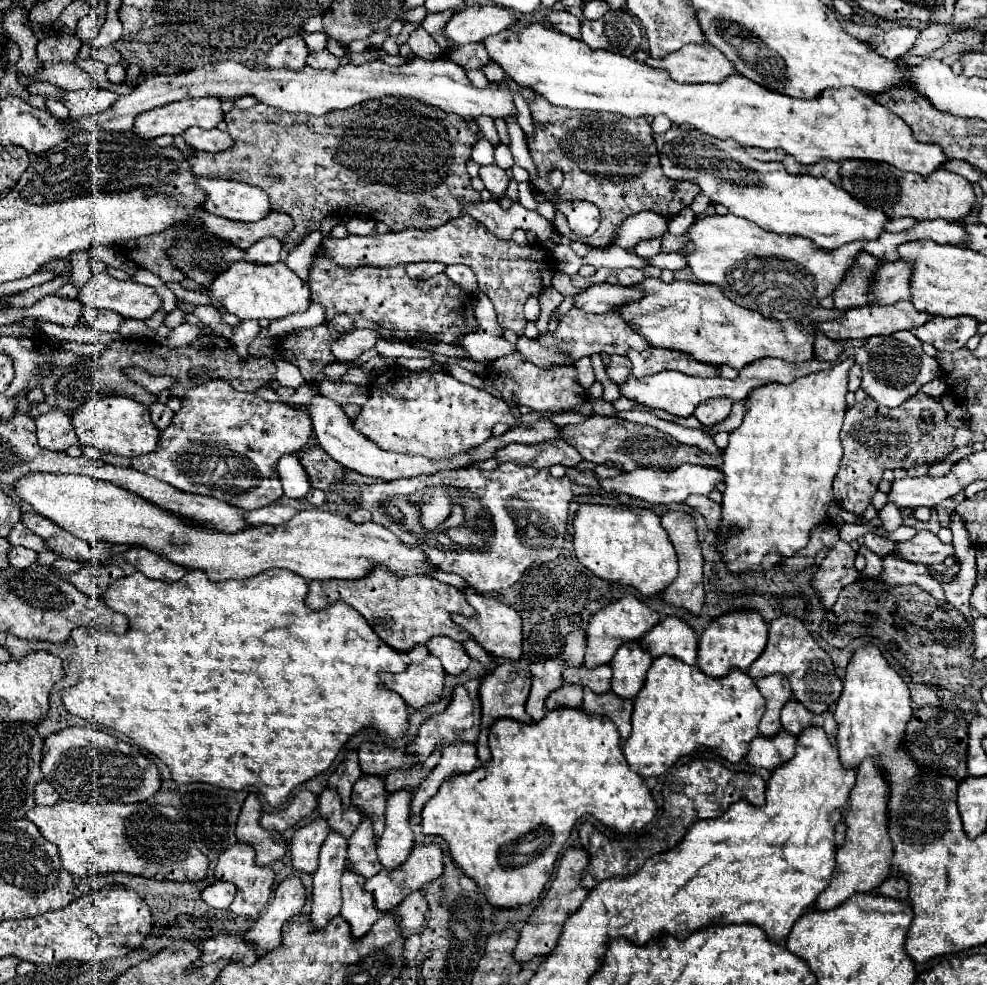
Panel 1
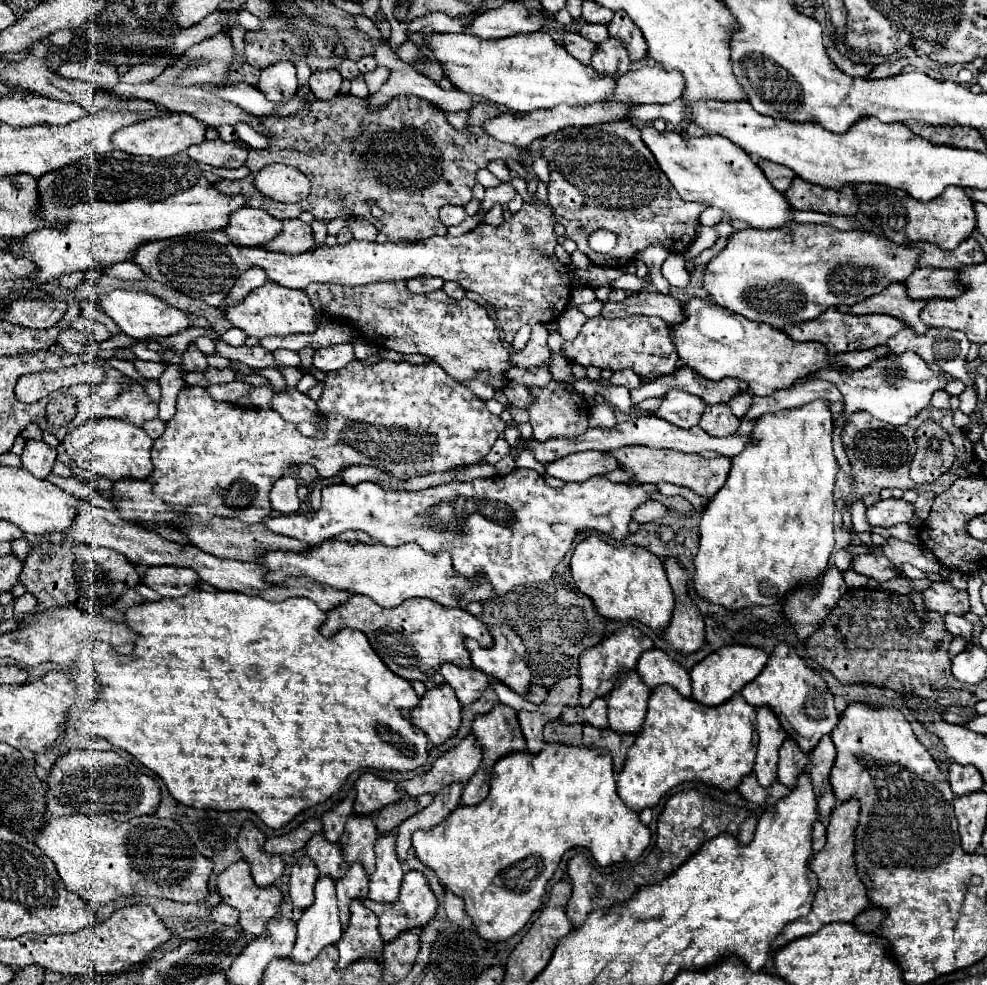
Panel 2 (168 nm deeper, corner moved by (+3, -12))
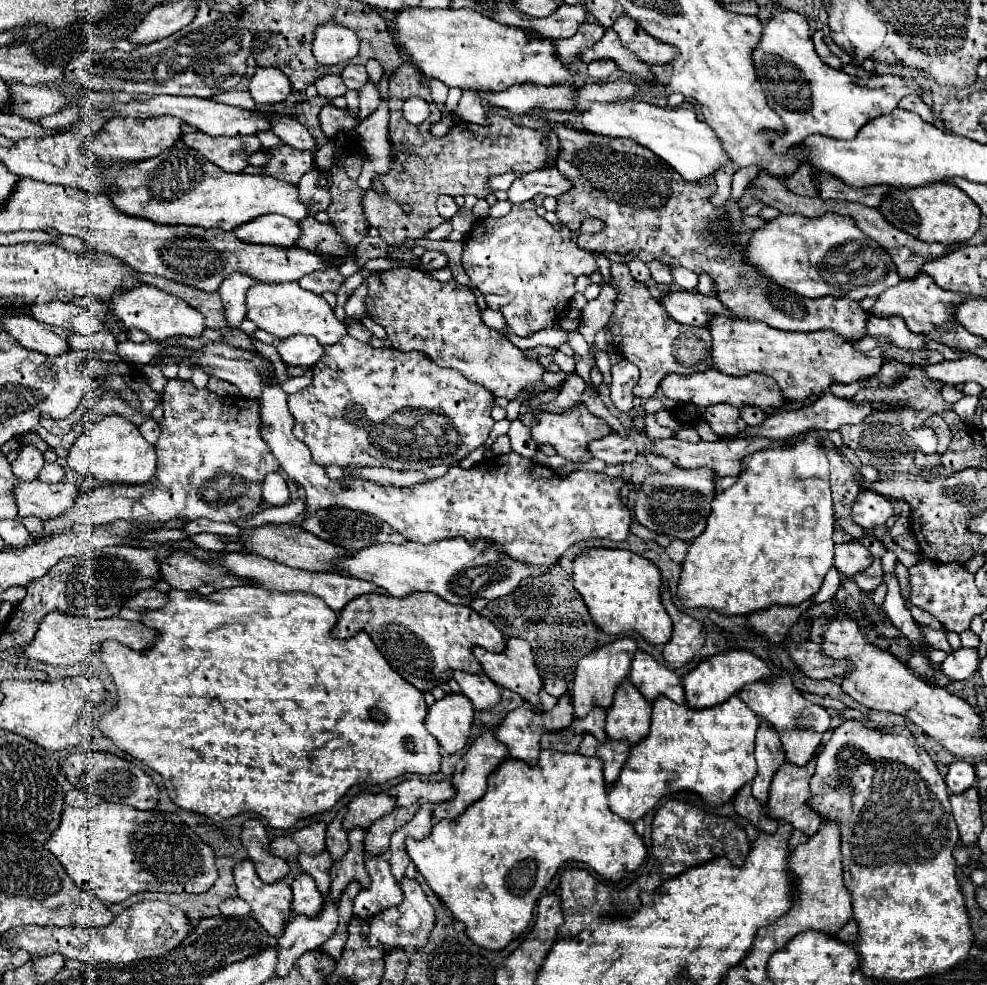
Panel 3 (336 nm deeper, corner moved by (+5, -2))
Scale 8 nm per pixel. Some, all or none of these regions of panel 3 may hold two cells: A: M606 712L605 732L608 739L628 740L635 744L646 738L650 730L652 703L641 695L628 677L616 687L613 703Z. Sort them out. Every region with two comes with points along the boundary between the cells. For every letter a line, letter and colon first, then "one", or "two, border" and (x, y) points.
A: one

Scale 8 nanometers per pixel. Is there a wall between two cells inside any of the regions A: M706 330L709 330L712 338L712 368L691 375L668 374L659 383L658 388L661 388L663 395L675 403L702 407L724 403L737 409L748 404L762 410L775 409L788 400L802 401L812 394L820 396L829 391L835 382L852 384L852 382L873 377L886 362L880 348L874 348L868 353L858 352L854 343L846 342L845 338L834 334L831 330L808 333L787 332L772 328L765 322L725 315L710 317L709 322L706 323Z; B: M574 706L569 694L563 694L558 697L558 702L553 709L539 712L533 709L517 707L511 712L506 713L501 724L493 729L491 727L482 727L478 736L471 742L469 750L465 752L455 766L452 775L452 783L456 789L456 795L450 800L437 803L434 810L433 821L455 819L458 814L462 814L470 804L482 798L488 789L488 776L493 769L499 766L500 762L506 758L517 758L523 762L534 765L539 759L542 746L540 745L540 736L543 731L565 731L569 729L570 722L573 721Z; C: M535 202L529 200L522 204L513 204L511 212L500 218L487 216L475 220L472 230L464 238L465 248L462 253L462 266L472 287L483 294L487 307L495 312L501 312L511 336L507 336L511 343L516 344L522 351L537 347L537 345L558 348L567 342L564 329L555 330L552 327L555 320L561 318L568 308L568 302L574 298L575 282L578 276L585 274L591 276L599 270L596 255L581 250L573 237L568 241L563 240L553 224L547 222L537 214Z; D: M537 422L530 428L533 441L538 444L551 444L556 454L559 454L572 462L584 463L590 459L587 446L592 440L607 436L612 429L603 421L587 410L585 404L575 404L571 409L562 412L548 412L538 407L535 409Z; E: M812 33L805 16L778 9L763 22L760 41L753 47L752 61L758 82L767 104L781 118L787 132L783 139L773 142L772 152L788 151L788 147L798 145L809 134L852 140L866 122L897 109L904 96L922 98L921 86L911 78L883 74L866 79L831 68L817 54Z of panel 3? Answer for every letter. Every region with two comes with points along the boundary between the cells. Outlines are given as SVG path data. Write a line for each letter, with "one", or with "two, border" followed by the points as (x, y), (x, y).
A: two, border (712, 368), (730, 375), (744, 375), (752, 371), (764, 373), (776, 383), (786, 400)
B: two, border (495, 729), (494, 735), (506, 745), (509, 756)
C: two, border (550, 328), (538, 329), (526, 336), (511, 334)
D: one
E: one

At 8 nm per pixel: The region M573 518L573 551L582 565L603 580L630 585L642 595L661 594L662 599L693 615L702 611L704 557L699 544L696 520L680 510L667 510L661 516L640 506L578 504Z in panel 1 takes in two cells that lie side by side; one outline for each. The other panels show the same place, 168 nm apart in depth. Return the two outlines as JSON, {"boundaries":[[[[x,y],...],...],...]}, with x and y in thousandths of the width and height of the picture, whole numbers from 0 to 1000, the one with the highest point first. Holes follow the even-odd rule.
{"boundaries":[[[[594,510],[585,515],[581,526],[581,559],[598,582],[623,594],[641,595],[656,606],[670,603],[685,588],[686,560],[671,535],[670,524],[661,517]]],[[[676,518],[670,523],[670,531],[681,553],[683,553],[688,569],[685,588],[671,600],[670,606],[679,614],[691,616],[699,622],[702,622],[702,624],[707,624],[710,622],[714,610],[714,598],[712,594],[713,565],[706,544],[705,528],[700,522],[695,520]]]]}

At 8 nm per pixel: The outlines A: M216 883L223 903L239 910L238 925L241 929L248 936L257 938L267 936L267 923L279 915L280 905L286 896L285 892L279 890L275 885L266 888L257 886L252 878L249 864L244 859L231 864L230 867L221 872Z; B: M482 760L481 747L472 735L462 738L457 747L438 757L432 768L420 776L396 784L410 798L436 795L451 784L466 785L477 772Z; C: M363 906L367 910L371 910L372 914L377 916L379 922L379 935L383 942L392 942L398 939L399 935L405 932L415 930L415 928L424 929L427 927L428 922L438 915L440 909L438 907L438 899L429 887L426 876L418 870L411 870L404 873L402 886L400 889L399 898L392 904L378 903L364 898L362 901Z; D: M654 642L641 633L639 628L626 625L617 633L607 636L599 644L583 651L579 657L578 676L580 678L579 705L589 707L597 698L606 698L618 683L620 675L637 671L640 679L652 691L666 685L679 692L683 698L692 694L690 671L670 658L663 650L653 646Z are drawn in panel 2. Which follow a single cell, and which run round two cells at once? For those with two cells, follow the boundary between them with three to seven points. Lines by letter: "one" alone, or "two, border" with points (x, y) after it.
A: one
B: one
C: one
D: two, border (653, 648), (647, 649), (638, 658), (636, 670)

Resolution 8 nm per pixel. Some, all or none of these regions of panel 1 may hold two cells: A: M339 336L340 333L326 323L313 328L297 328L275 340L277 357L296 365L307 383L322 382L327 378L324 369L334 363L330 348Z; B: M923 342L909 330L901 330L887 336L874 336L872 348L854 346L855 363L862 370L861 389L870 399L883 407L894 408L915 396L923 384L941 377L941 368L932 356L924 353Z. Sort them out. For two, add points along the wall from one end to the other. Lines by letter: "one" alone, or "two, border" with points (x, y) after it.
A: one
B: one

